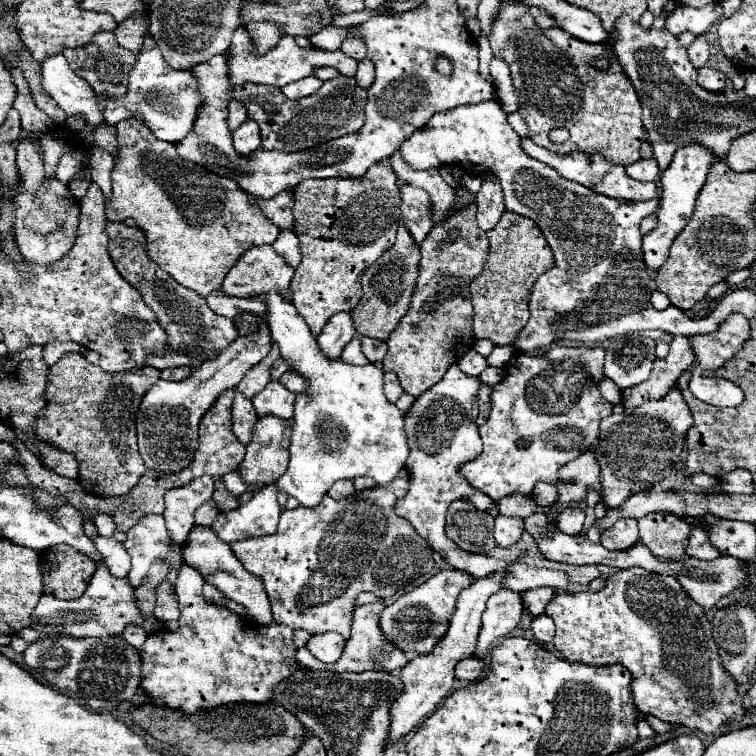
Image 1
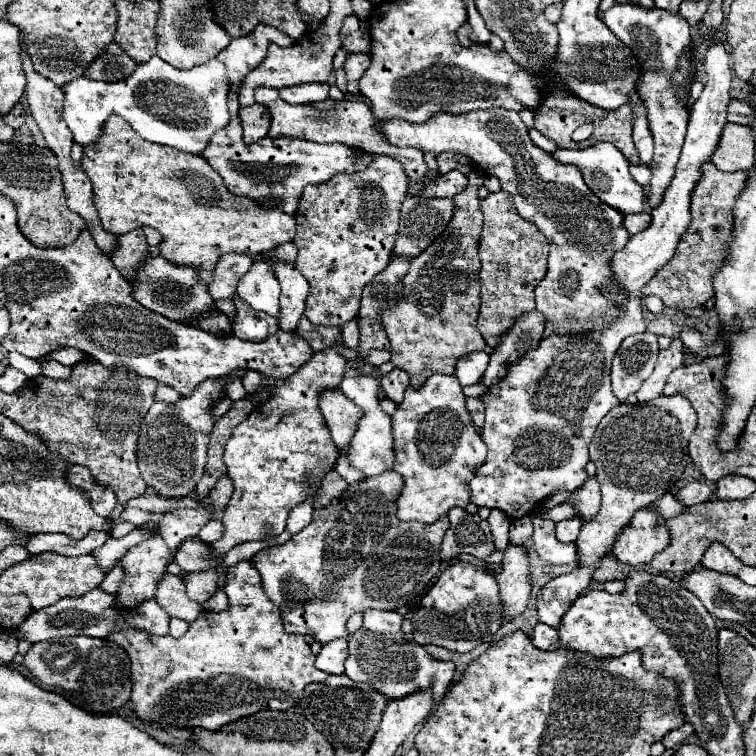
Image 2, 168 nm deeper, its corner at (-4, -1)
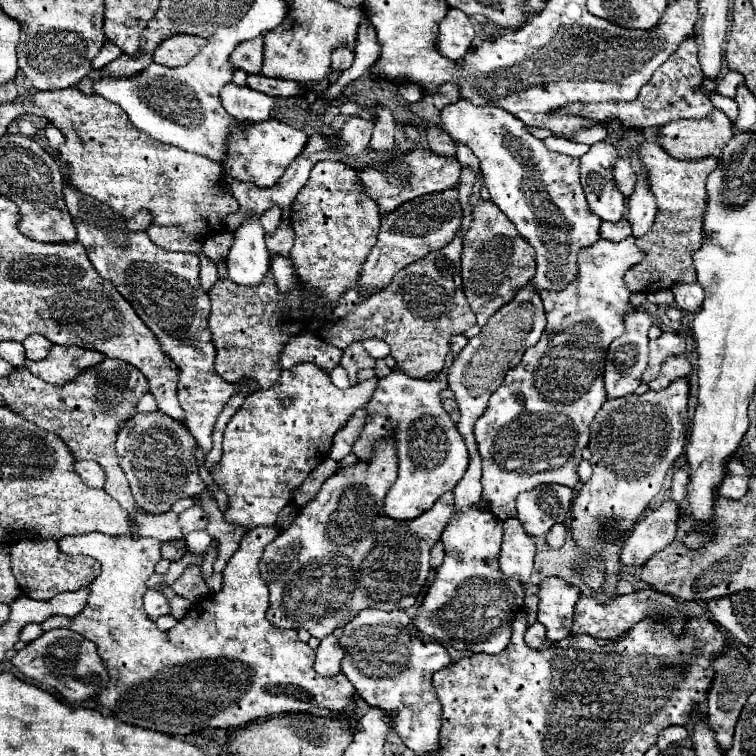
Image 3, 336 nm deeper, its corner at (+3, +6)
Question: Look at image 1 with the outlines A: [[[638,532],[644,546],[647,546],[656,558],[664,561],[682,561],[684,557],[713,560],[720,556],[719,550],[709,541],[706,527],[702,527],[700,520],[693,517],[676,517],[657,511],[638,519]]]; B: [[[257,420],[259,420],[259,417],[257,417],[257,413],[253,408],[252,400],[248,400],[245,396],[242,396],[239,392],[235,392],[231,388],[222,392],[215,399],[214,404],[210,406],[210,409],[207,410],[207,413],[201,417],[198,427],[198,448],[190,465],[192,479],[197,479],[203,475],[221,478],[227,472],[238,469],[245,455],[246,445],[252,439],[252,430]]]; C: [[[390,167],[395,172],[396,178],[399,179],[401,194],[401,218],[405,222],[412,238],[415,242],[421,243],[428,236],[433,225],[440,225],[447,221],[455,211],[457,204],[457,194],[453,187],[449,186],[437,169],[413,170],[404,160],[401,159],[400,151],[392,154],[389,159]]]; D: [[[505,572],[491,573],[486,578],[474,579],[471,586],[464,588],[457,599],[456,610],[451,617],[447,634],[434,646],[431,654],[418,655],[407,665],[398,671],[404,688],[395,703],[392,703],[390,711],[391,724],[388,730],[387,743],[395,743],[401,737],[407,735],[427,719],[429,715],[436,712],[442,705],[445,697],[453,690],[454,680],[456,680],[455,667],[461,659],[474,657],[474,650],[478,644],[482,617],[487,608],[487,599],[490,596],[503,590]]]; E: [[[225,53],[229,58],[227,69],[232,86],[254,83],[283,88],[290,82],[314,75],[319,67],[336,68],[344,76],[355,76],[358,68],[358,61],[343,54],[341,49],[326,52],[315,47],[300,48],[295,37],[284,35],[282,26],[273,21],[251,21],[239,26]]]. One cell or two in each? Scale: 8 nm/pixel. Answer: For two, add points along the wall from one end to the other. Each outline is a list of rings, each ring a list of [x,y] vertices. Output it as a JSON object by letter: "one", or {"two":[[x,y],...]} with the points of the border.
{"A":{"two":[[684,518],[689,527],[688,541],[685,547],[686,556]]},"B":{"two":[[235,392],[230,405],[231,429],[236,439],[245,445]]},"C":{"two":[[400,184],[414,185],[426,192],[430,202],[429,213],[433,224]]},"D":"one","E":{"two":[[244,25],[244,30],[252,42],[253,50],[257,54],[267,53],[283,34]]}}

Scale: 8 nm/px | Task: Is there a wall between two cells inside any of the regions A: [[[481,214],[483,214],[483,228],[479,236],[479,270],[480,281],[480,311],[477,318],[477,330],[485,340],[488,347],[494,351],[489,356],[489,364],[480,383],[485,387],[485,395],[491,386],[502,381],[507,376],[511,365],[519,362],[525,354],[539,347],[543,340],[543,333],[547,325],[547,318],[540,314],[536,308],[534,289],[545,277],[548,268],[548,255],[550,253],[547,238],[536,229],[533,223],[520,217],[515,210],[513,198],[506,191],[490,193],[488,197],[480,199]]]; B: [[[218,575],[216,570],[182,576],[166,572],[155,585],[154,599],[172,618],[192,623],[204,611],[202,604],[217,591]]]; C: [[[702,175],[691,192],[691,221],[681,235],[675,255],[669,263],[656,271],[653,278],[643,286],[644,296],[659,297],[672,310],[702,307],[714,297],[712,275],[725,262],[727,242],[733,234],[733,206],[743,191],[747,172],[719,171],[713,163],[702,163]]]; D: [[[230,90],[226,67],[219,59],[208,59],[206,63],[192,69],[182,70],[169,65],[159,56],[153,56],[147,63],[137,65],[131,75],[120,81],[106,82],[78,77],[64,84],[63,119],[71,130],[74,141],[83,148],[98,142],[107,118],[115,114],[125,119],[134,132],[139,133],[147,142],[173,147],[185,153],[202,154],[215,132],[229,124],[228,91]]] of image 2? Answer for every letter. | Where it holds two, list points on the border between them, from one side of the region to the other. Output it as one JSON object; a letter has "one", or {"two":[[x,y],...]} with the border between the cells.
{"A":{"two":[[536,308],[523,312],[499,337],[498,342],[493,347]]},"B":{"two":[[182,576],[186,594],[201,604]]},"C":"one","D":"one"}

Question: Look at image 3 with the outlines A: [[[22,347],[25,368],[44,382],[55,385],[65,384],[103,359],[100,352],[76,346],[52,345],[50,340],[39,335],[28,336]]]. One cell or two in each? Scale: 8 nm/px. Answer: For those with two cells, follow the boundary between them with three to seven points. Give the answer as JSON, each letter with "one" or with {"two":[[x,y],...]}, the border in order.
{"A":{"two":[[52,345],[42,359],[24,359]]}}

